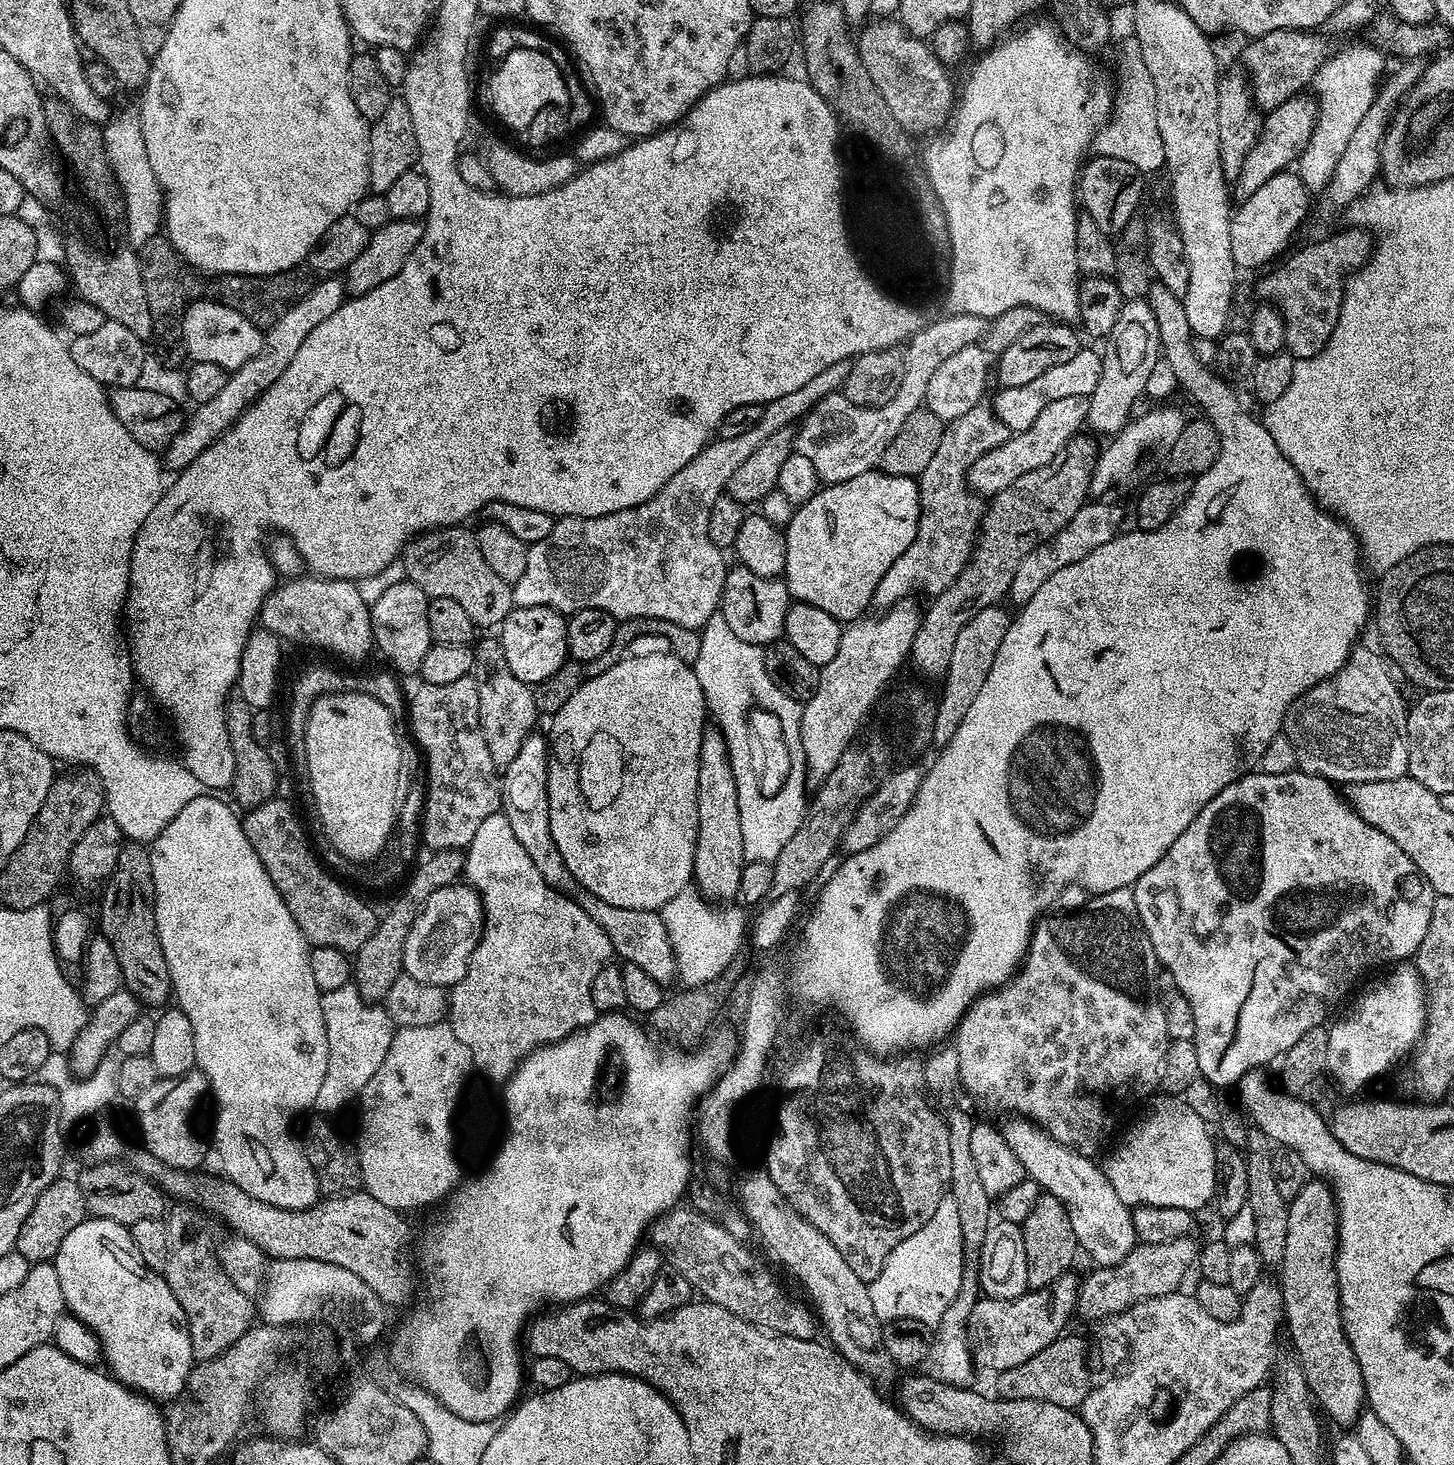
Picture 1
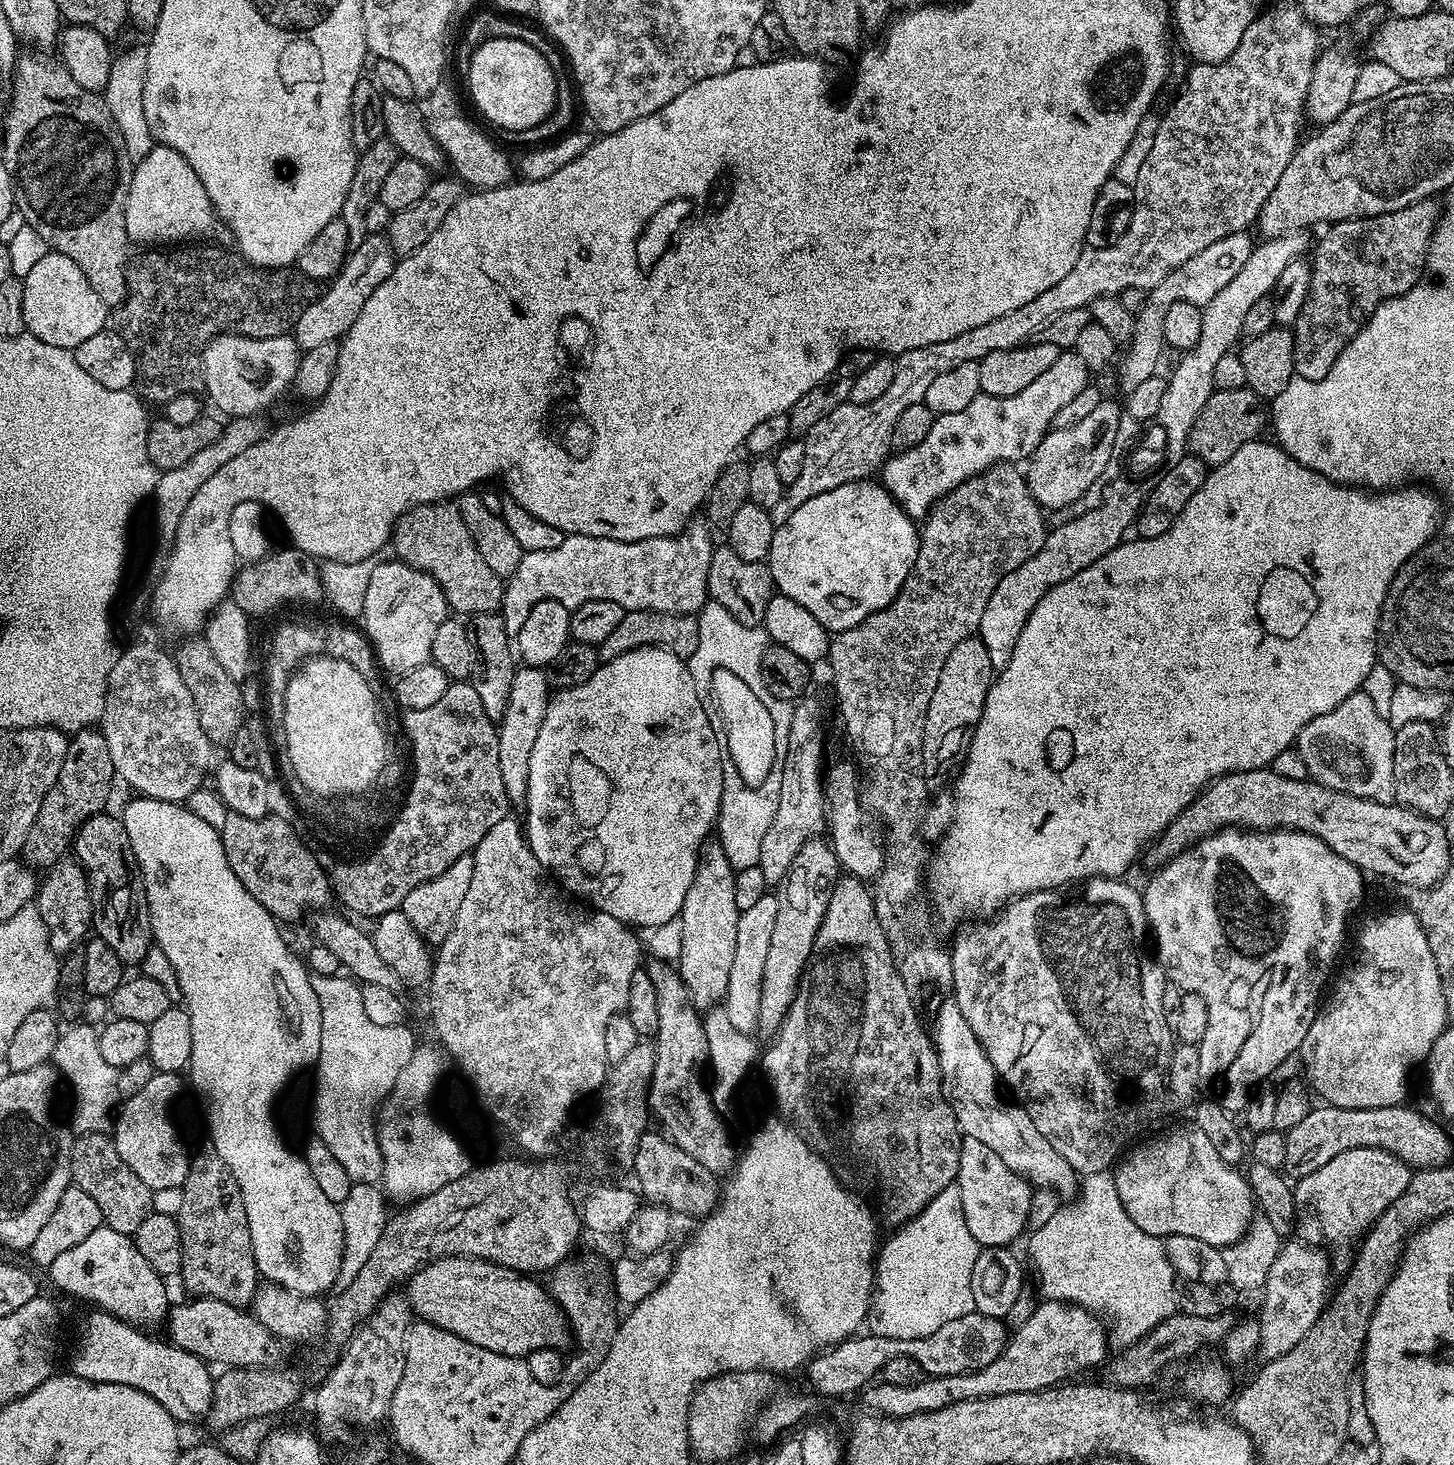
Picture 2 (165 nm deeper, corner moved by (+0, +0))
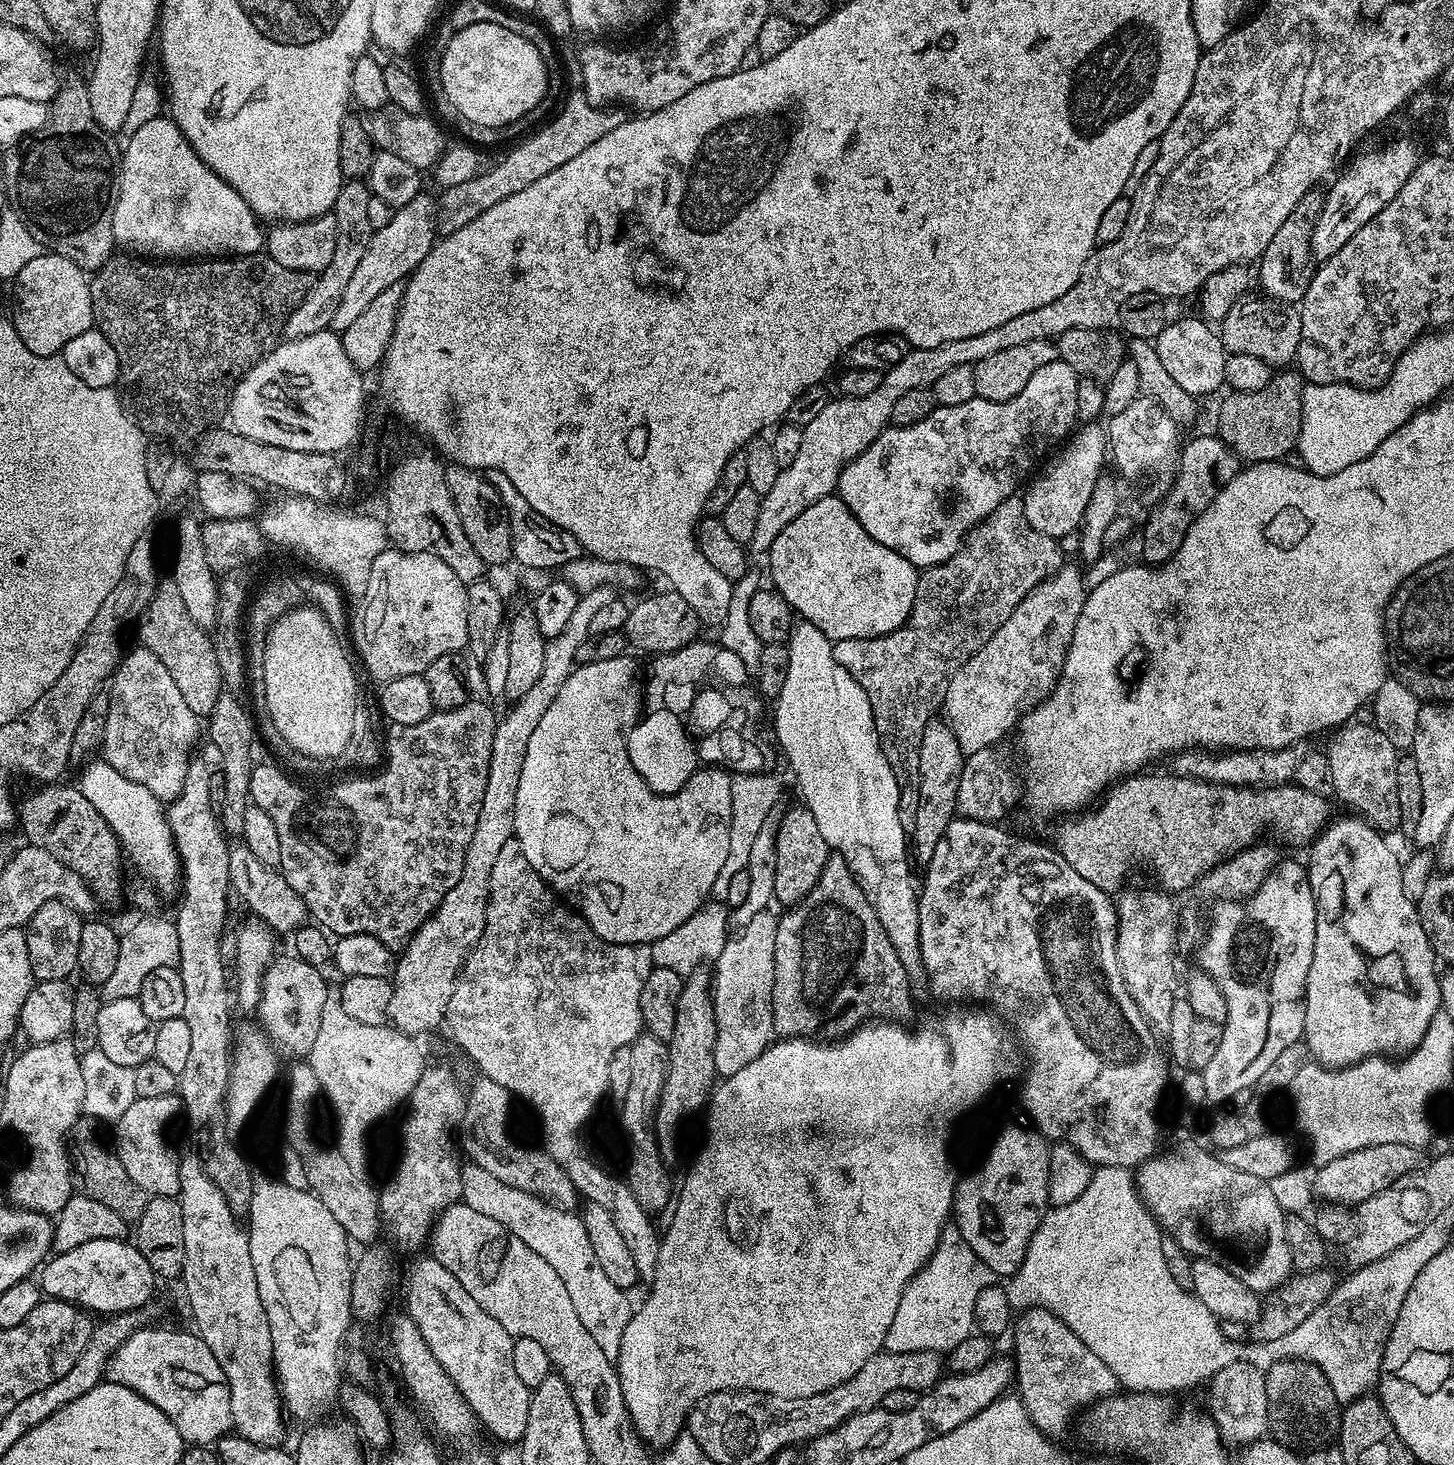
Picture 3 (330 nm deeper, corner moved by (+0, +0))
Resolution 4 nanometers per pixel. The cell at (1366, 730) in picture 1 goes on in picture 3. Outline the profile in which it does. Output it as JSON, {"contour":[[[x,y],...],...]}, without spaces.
{"contour":[[[1349,722],[1335,733],[1336,736],[1326,747],[1326,755],[1330,762],[1330,770],[1334,777],[1334,796],[1340,799],[1342,803],[1349,804],[1353,808],[1353,813],[1359,814],[1367,820],[1373,828],[1381,833],[1396,832],[1400,826],[1402,818],[1401,811],[1398,808],[1397,775],[1395,773],[1396,761],[1398,759],[1398,750],[1391,744],[1387,731],[1376,727],[1375,723],[1356,724]]]}

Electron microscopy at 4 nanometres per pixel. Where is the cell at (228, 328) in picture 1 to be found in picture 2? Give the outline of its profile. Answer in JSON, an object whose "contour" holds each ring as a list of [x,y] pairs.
{"contour":[[[221,334],[204,347],[202,388],[208,391],[215,411],[225,412],[225,417],[260,416],[287,388],[289,391],[293,387],[301,355],[302,349],[291,335],[250,338]]]}

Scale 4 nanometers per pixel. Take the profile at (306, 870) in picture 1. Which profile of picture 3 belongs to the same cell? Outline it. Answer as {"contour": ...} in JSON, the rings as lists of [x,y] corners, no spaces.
{"contour":[[[222,694],[215,703],[214,710],[208,717],[207,733],[222,758],[220,769],[226,778],[225,803],[219,816],[220,826],[229,837],[236,838],[243,833],[245,826],[245,810],[248,807],[247,773],[253,767],[252,748],[254,736],[256,740],[256,722],[251,711],[238,702],[237,697],[230,694]]]}

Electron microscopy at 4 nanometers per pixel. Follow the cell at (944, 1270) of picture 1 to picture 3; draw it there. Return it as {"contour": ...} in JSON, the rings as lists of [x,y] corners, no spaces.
{"contour":[[[954,1226],[945,1227],[940,1235],[934,1254],[921,1268],[918,1275],[906,1286],[902,1294],[902,1302],[898,1302],[898,1310],[894,1314],[894,1322],[890,1322],[890,1330],[886,1330],[883,1351],[886,1352],[938,1352],[947,1353],[958,1346],[963,1339],[974,1332],[974,1302],[978,1302],[978,1294],[983,1288],[993,1283],[994,1274],[970,1250],[970,1246],[962,1238],[962,1234]]]}

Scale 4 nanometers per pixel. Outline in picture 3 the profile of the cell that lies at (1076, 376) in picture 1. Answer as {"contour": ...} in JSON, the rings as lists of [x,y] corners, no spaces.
{"contour":[[[1058,359],[1049,362],[1047,366],[1041,366],[1032,375],[1030,382],[1026,382],[1026,386],[1022,386],[1018,395],[1006,402],[990,402],[977,398],[970,402],[962,402],[962,406],[937,406],[929,416],[922,418],[922,422],[916,422],[914,426],[902,426],[901,428],[889,426],[885,428],[884,433],[866,451],[858,454],[844,467],[840,475],[838,495],[844,501],[845,506],[854,514],[854,518],[858,518],[858,522],[864,527],[866,534],[870,534],[870,538],[874,538],[874,542],[882,542],[882,546],[902,554],[902,558],[909,560],[918,570],[933,568],[946,562],[959,548],[963,548],[968,533],[977,524],[981,524],[999,504],[1017,495],[1018,489],[1029,479],[1028,471],[1032,467],[1035,469],[1073,431],[1074,425],[1077,423],[1077,406],[1078,377],[1076,371],[1070,366],[1066,366],[1064,360]]]}

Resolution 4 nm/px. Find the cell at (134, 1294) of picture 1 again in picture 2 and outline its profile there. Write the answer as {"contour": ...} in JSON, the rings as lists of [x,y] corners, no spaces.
{"contour":[[[102,1226],[78,1242],[53,1262],[50,1275],[52,1280],[64,1292],[77,1296],[80,1300],[89,1300],[92,1306],[118,1317],[133,1326],[156,1324],[167,1315],[170,1309],[168,1292],[164,1289],[165,1277],[159,1276],[142,1258],[136,1249],[132,1236],[123,1236],[118,1230]]]}

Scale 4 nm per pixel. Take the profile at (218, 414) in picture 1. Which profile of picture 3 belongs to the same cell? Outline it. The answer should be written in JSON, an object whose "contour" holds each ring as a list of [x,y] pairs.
{"contour":[[[421,194],[414,198],[404,208],[395,209],[390,218],[389,224],[375,229],[372,234],[372,241],[362,254],[362,262],[358,262],[354,274],[350,277],[350,286],[346,286],[346,294],[334,314],[331,327],[337,333],[344,333],[350,322],[355,322],[362,315],[362,310],[382,294],[390,286],[407,281],[422,258],[430,254],[432,245],[436,243],[438,233],[436,230],[436,200]]]}

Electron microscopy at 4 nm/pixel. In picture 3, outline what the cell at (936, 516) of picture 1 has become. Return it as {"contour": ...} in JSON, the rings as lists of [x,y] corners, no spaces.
{"contour":[[[1019,495],[1012,496],[1006,502],[999,504],[981,524],[977,524],[976,527],[968,533],[964,547],[959,548],[951,558],[933,568],[923,569],[923,571],[919,573],[916,582],[916,593],[914,594],[914,606],[910,610],[908,621],[905,622],[901,628],[885,636],[850,638],[849,640],[837,640],[833,643],[834,659],[837,660],[838,666],[846,666],[846,670],[853,676],[854,681],[858,682],[858,685],[862,686],[863,690],[869,696],[870,709],[873,711],[874,726],[877,728],[877,733],[880,736],[881,748],[885,752],[885,756],[894,771],[901,769],[900,752],[908,752],[908,756],[912,759],[912,762],[919,761],[922,736],[926,730],[926,726],[934,719],[935,712],[932,711],[934,711],[935,708],[937,711],[937,709],[941,707],[950,678],[954,678],[955,672],[987,642],[991,635],[994,634],[1008,618],[1010,618],[1010,614],[1014,613],[1015,607],[1018,606],[1036,586],[1059,571],[1062,565],[1062,559],[1060,559],[1060,544],[1061,541],[1057,539],[1057,537],[1038,534],[1038,530],[1034,530],[1034,526],[1030,526],[1030,522],[1026,522],[1023,499],[1021,499]]]}

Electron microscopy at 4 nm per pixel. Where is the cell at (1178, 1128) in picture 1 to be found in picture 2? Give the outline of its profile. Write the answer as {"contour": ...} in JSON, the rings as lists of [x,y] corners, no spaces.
{"contour":[[[1194,1122],[1180,1126],[1140,1146],[1135,1145],[1114,1168],[1122,1206],[1151,1236],[1184,1234],[1219,1248],[1243,1238],[1256,1214],[1249,1181],[1218,1155],[1210,1138]]]}

